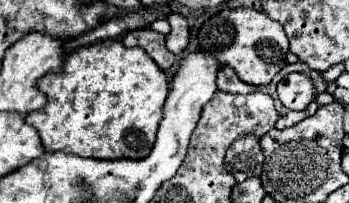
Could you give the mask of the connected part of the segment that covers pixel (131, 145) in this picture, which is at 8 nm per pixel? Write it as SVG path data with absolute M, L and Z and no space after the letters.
M108 39L108 41L98 41L94 45L86 45L82 49L76 49L68 55L68 59L64 61L62 65L62 71L60 73L46 73L42 79L38 79L38 89L42 93L46 93L48 97L48 103L44 109L38 109L38 111L32 111L26 115L26 123L32 125L40 139L42 139L42 145L48 149L48 151L66 151L66 153L74 153L74 155L80 155L80 157L92 157L92 159L144 159L152 145L154 145L154 139L156 139L156 131L158 131L158 123L162 121L162 107L164 107L164 101L168 97L168 91L170 91L170 85L168 85L168 79L164 75L164 71L138 47L124 47L118 39Z

